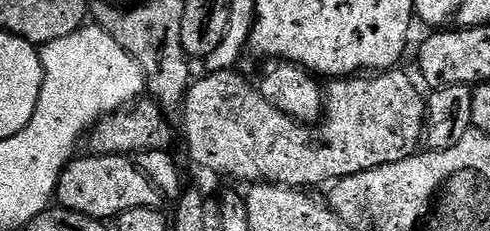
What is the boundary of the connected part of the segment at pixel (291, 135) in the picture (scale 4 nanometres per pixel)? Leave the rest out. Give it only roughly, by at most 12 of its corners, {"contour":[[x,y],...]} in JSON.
{"contour":[[403,68],[334,79],[318,124],[234,69],[192,81],[192,160],[315,188],[420,149]]}

